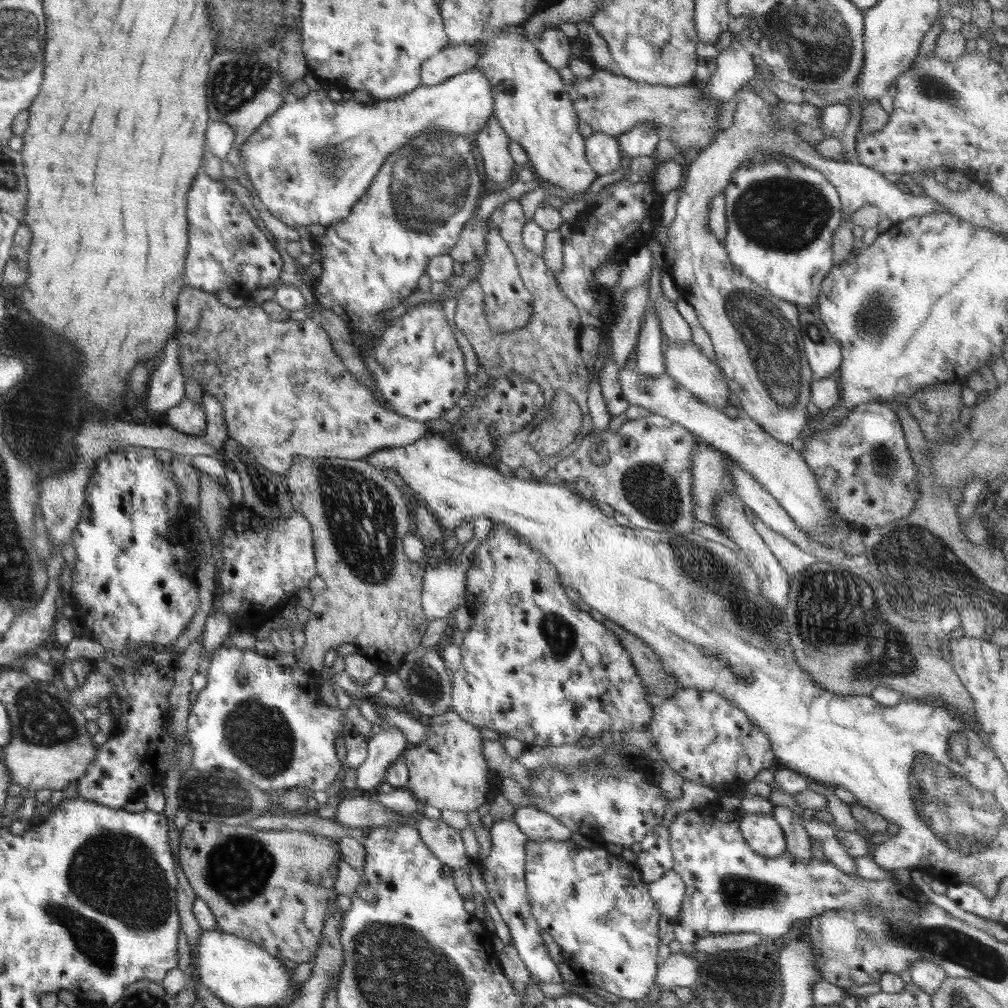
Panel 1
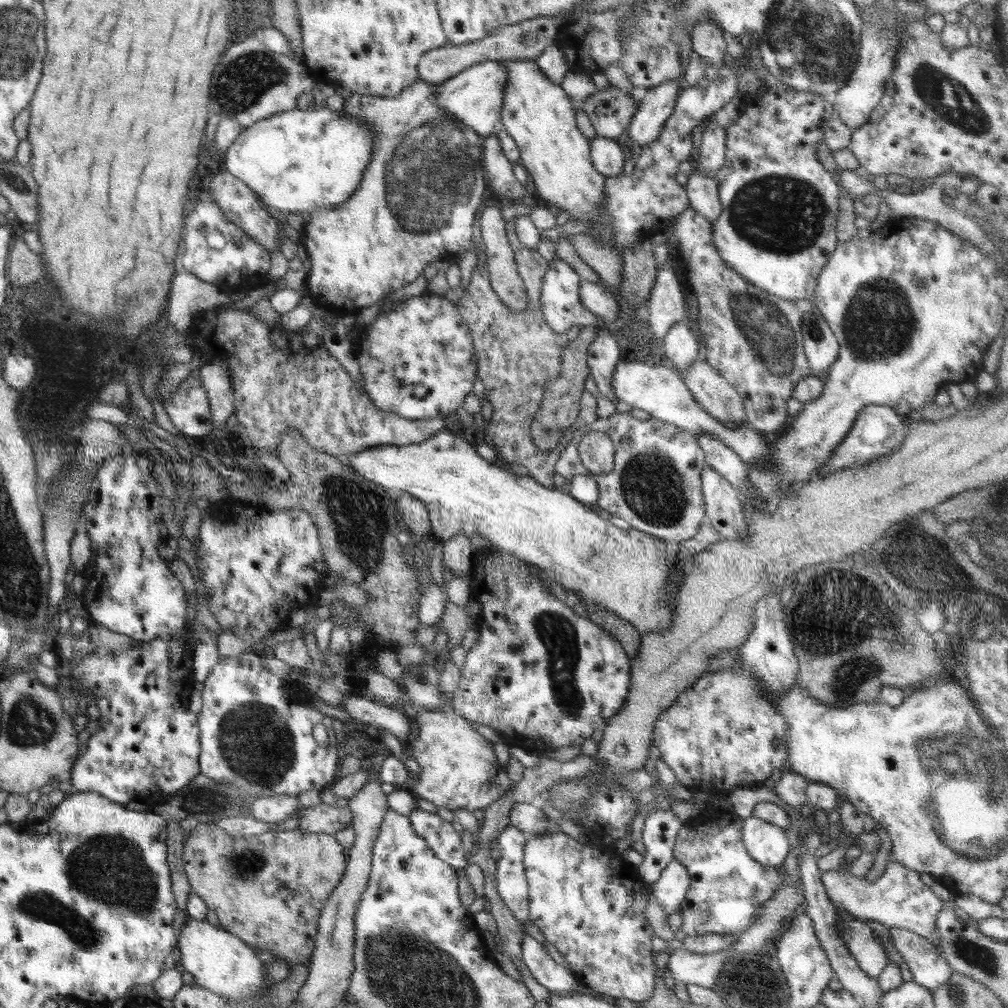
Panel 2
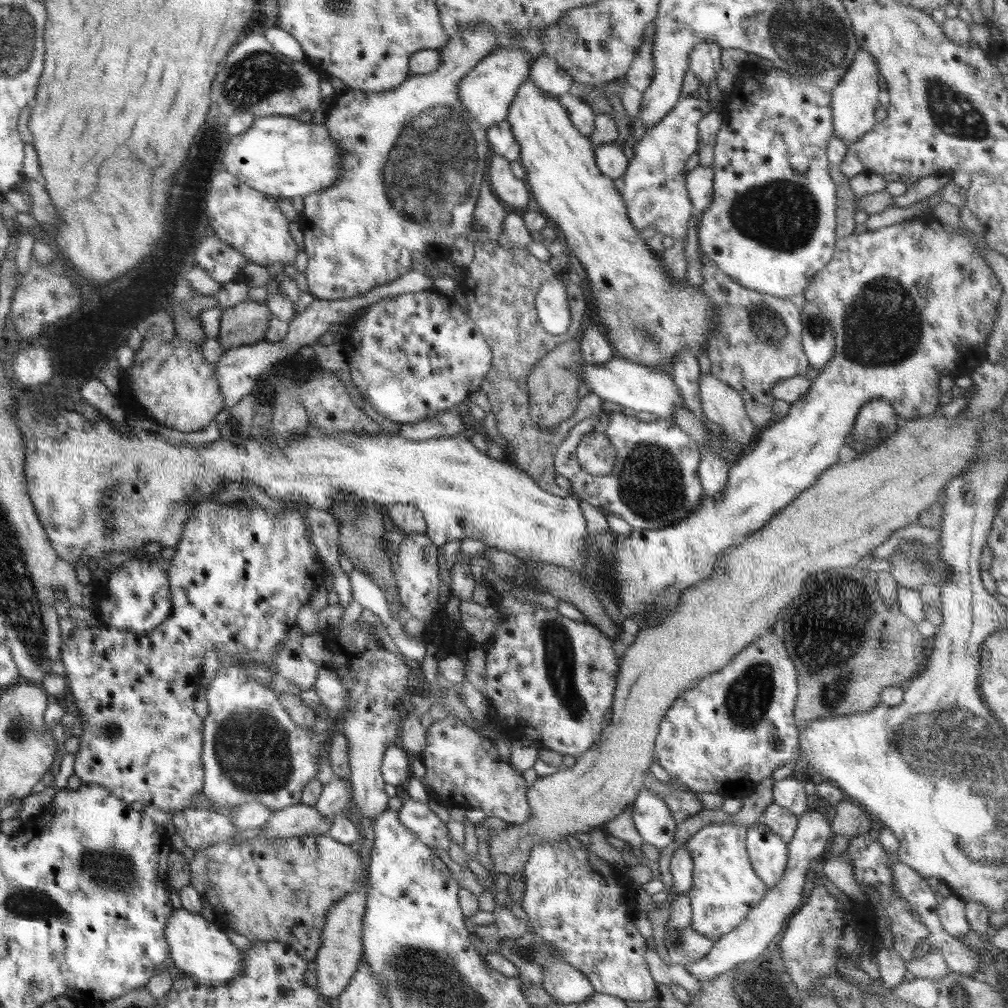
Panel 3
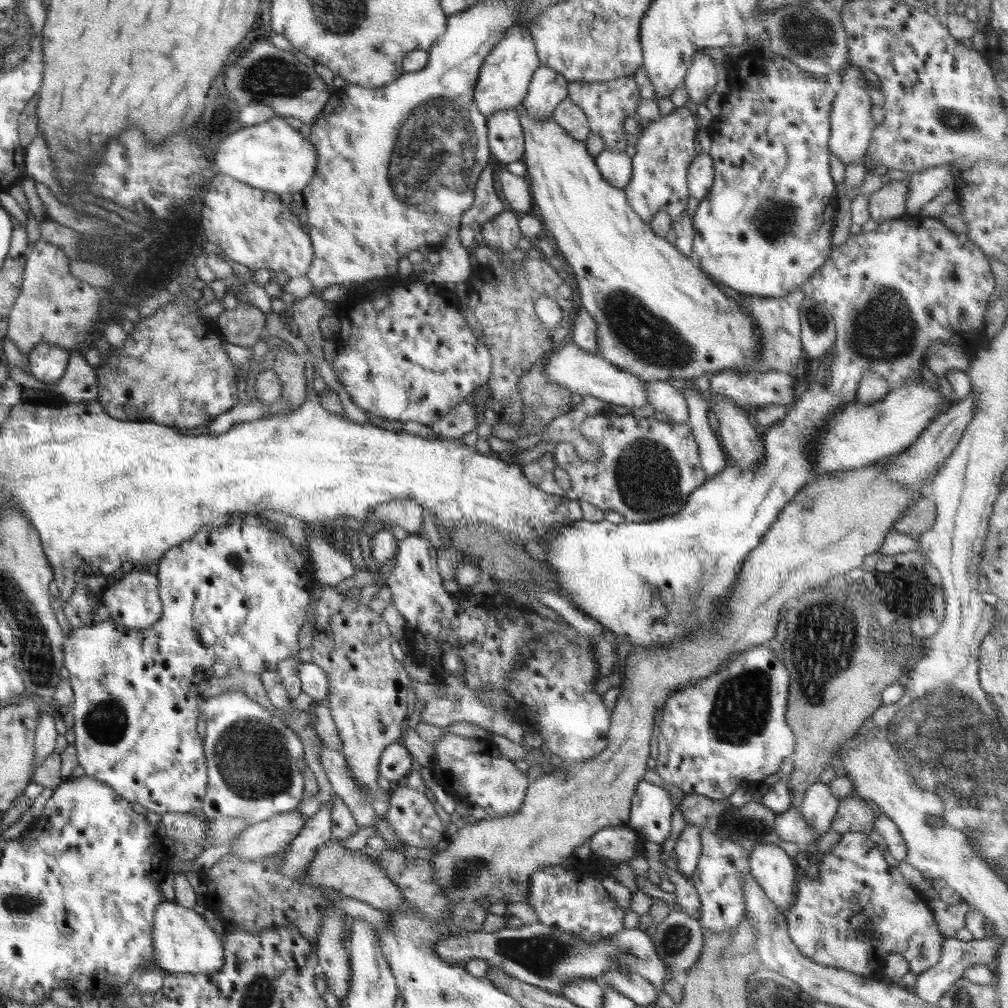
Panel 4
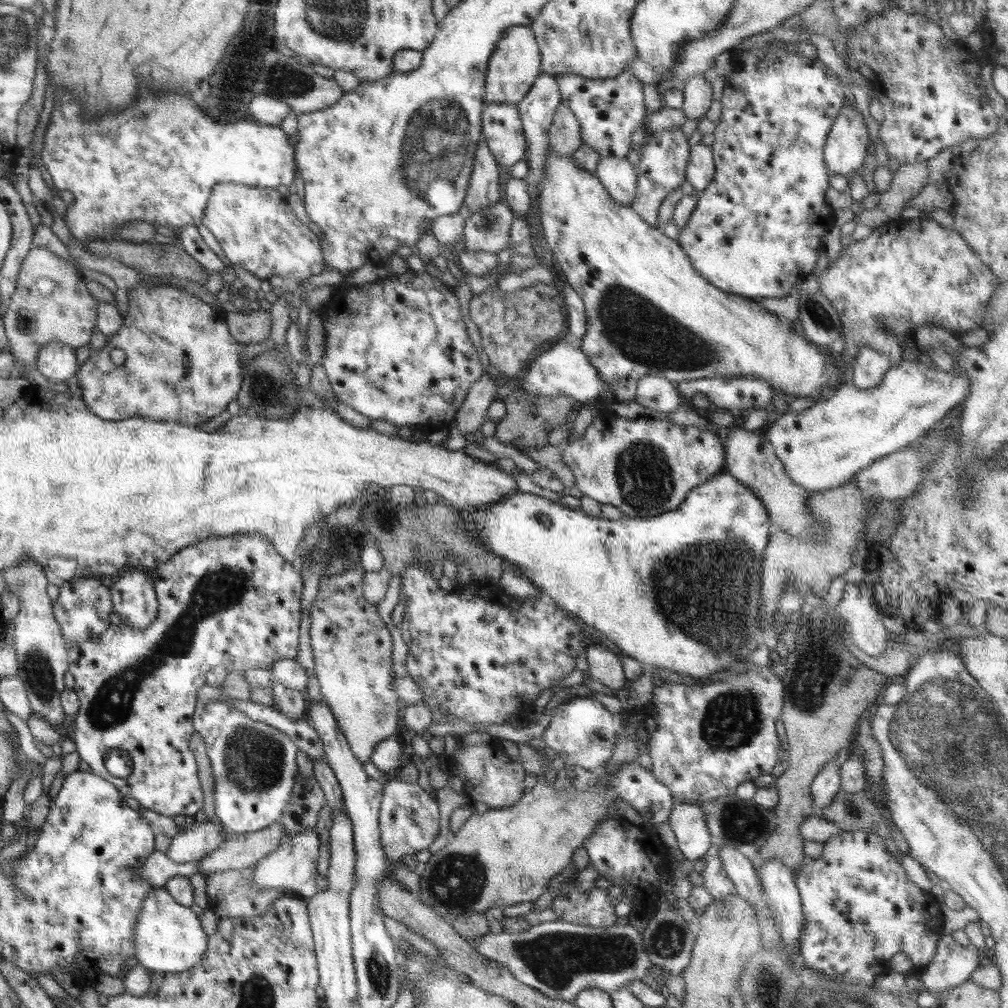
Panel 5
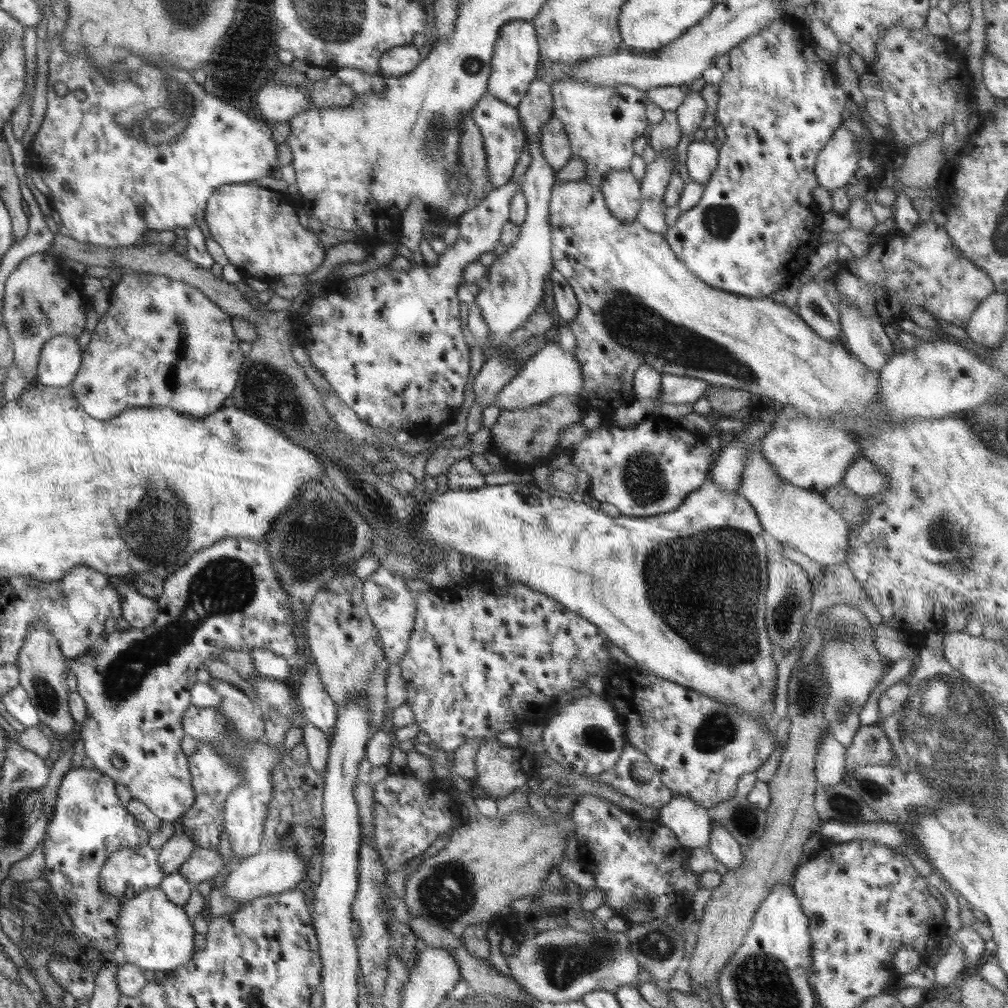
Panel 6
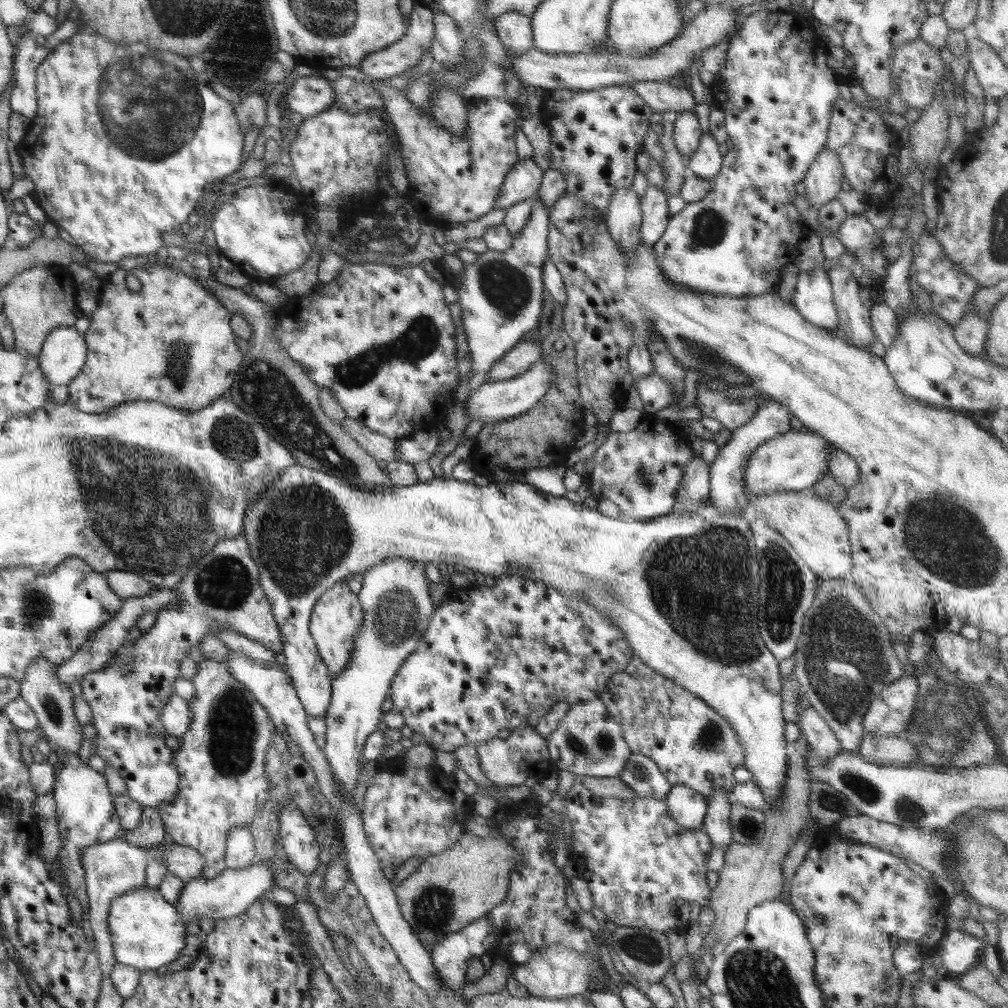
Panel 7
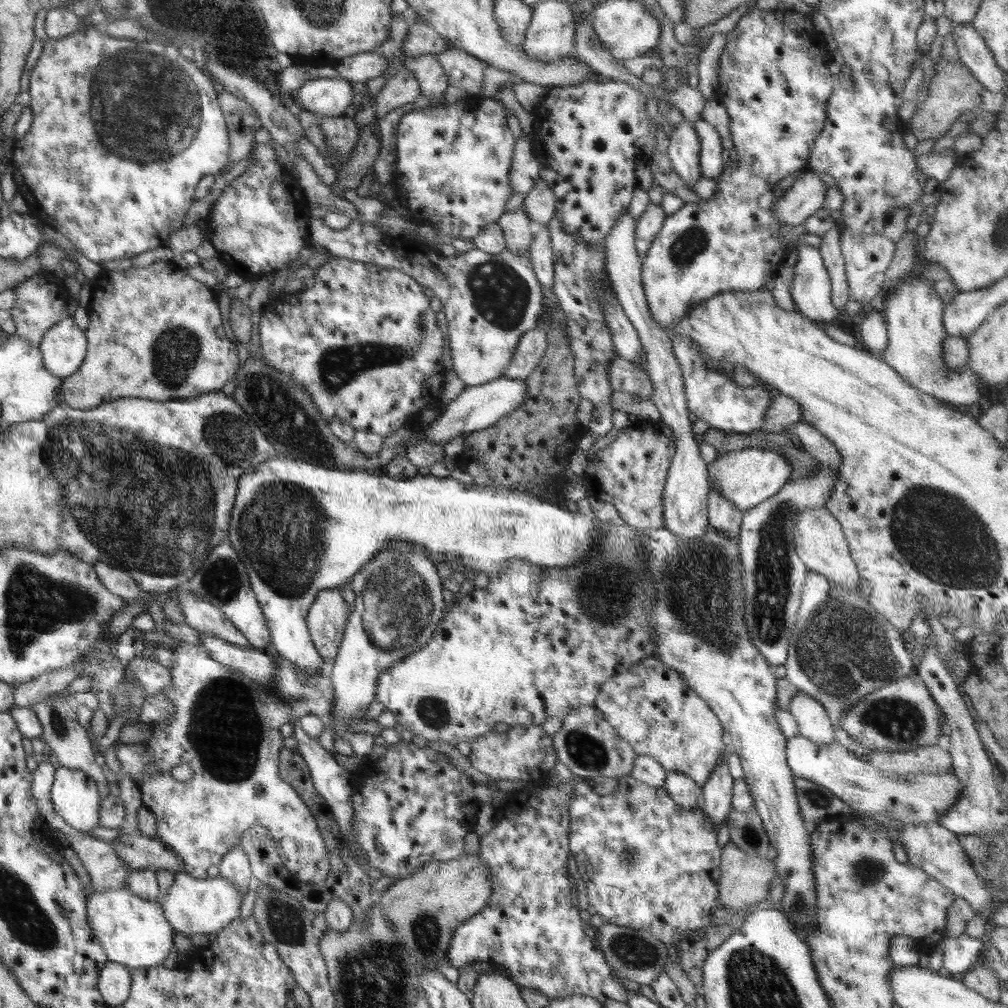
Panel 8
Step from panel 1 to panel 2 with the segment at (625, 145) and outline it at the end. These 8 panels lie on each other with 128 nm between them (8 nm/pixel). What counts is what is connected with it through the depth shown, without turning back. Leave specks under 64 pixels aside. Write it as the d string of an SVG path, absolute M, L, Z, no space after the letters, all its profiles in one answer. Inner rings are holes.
M666 80L659 86L648 89L627 128L633 144L648 146L660 136L664 123L674 110L680 92L679 82L676 80Z

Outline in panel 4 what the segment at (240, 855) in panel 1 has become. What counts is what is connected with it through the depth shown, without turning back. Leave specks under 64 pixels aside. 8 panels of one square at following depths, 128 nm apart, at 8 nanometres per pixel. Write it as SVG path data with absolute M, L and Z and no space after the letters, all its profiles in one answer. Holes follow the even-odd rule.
M332 841L321 845L312 857L312 863L308 865L308 883L284 877L280 873L284 854L274 854L258 859L244 859L244 857L228 854L217 860L208 870L200 872L199 878L214 888L222 888L222 894L216 896L224 900L224 904L234 908L234 892L246 892L236 894L236 910L234 918L238 926L248 930L272 930L274 926L296 926L300 936L304 936L315 948L320 936L320 926L325 920L325 913L334 908L322 886L330 886L338 890L340 896L355 898L367 902L369 906L382 912L395 914L395 912L409 912L411 910L406 900L402 898L400 890L388 876L384 876L384 870L380 868L380 860L376 860L361 850L350 850Z

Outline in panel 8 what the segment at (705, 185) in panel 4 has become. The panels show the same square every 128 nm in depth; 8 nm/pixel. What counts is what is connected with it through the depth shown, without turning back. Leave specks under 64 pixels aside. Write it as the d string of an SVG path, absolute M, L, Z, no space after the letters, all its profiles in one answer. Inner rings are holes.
M701 118L693 123L700 139L700 168L702 177L718 178L723 172L722 140L714 126Z

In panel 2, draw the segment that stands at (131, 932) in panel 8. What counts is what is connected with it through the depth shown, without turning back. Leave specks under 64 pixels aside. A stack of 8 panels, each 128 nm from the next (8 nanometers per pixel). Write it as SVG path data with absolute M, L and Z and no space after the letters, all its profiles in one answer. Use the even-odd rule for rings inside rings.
M192 919L177 932L177 945L181 970L189 972L196 984L210 992L230 1000L240 1000L242 996L262 994L268 990L265 963L256 956L251 945L223 927Z

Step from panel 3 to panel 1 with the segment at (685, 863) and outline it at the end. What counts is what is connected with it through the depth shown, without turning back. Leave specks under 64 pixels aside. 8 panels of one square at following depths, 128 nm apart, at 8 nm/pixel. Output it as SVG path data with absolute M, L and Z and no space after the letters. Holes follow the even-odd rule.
M668 870L662 878L649 883L648 888L659 915L664 915L673 921L678 916L686 896L685 882L676 874L676 870Z

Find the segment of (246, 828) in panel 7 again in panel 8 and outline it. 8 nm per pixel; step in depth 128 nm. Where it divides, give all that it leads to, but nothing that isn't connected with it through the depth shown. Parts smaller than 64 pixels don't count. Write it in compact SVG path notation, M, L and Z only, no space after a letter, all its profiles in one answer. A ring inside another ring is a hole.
M241 843L222 858L219 874L232 881L242 895L248 893L248 885L254 882L254 879L251 876L250 861L241 848Z

